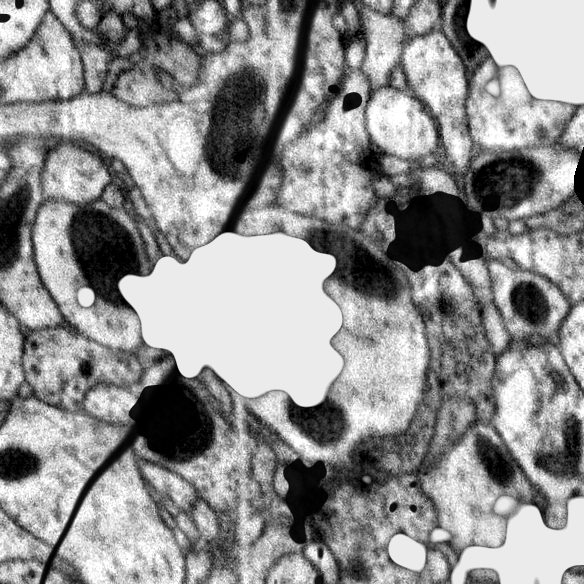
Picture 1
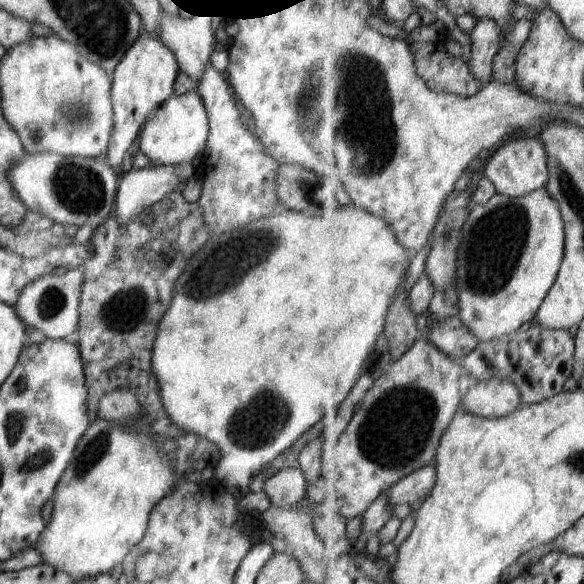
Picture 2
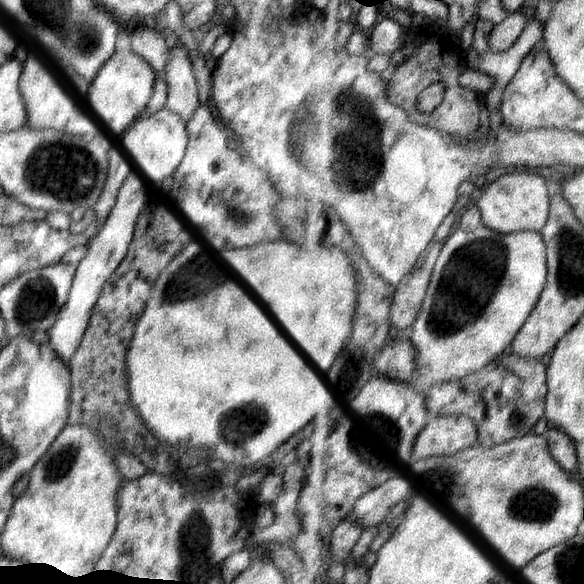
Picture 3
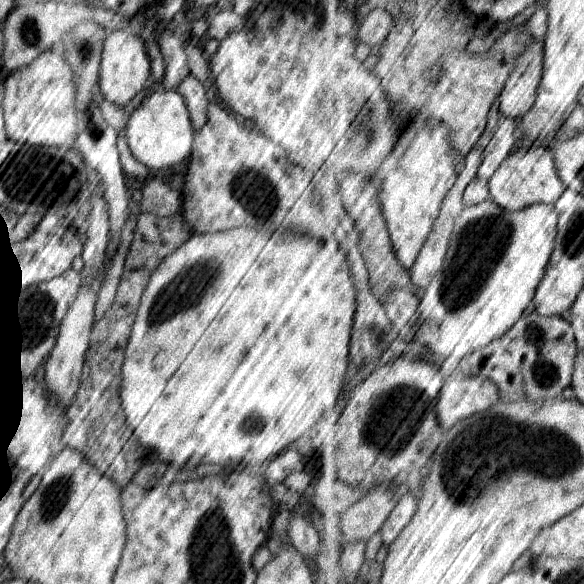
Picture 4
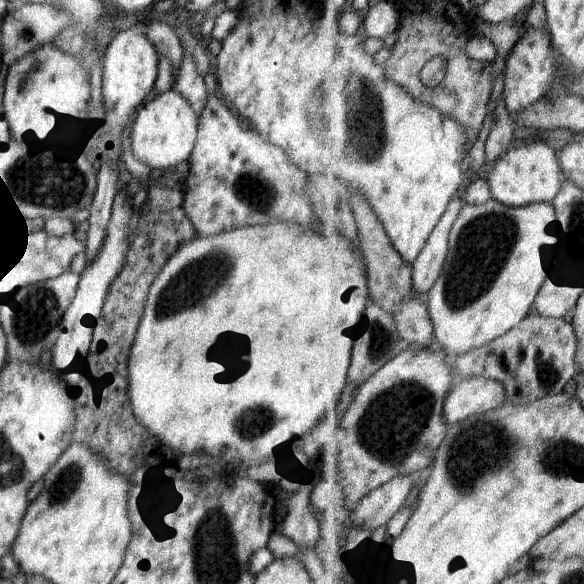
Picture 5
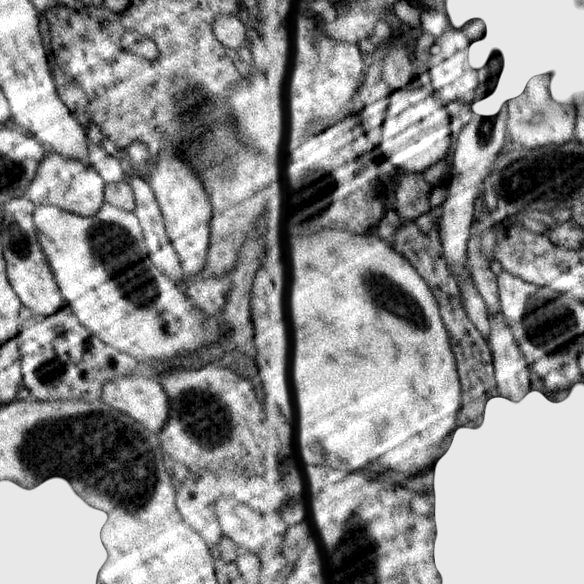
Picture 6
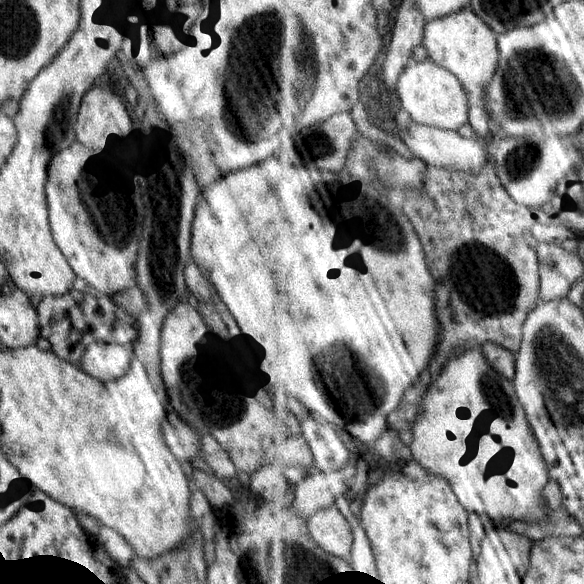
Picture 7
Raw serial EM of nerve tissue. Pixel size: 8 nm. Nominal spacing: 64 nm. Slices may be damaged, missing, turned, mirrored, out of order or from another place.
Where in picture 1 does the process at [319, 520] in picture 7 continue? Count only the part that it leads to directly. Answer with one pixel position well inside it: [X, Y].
[296, 580]

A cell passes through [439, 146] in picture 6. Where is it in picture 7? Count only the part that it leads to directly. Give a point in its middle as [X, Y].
[432, 95]

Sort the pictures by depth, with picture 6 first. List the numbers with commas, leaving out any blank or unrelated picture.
6, 4, 5, 3, 1, 2, 7

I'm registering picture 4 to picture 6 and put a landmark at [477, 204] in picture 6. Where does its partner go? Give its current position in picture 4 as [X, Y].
[95, 203]

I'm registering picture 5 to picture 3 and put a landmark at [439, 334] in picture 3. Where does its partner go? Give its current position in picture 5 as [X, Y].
[462, 302]

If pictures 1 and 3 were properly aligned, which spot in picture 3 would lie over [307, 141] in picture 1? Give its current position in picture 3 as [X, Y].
[243, 170]

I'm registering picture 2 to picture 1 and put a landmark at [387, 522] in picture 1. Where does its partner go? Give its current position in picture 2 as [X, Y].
[192, 524]

